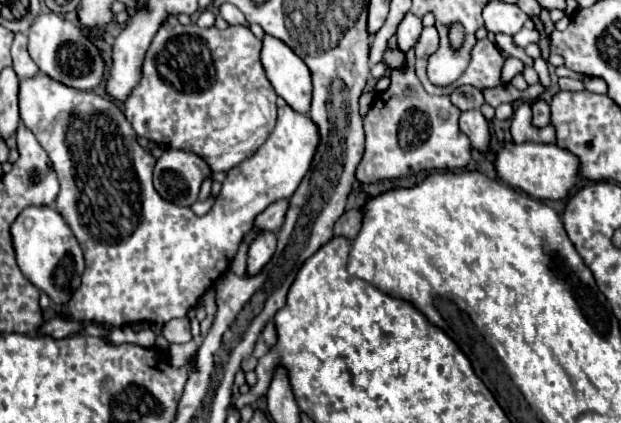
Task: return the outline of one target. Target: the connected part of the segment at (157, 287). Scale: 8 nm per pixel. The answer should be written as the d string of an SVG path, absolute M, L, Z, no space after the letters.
M36 74L20 80L18 102L20 120L34 132L58 174L60 204L56 198L56 210L68 222L86 258L82 284L72 294L68 312L74 320L94 322L110 328L144 322L166 324L174 318L184 318L198 298L216 284L224 270L228 270L244 234L252 230L254 218L272 202L290 198L294 194L308 172L320 142L320 134L308 116L296 114L290 106L280 106L276 128L264 146L228 172L214 206L204 216L196 216L190 208L166 202L156 194L152 186L156 158L150 154L150 150L136 142L136 132L124 118L124 112L112 100L96 96L94 92L64 86L46 74Z

